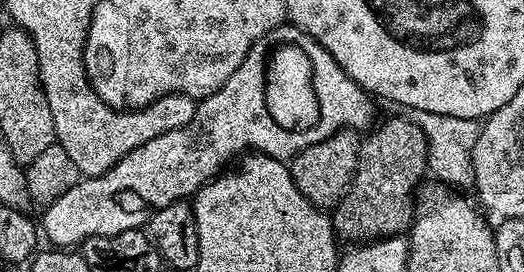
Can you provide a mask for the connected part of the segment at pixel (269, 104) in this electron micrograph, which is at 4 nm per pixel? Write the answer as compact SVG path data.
M289 23L277 25L256 39L244 63L232 71L230 78L215 93L197 102L187 125L164 131L164 135L156 135L156 139L148 139L148 143L128 151L128 155L120 158L107 173L101 173L98 177L82 177L71 189L64 191L60 199L45 206L43 213L46 214L42 221L40 217L41 232L45 240L46 237L50 240L47 242L51 246L78 247L89 237L114 237L120 231L142 229L152 210L162 209L174 201L193 198L202 186L247 150L290 159L300 150L339 133L341 129L369 130L375 120L373 103L371 94L342 70L340 63L328 55L316 38L309 37L303 29Z

